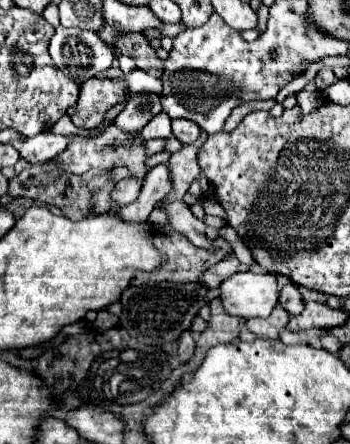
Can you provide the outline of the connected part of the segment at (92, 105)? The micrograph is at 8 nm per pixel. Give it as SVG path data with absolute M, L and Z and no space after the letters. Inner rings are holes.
M91 78L81 86L79 102L71 120L77 128L93 130L103 122L107 110L111 110L125 98L127 98L127 84L121 78L117 80Z

